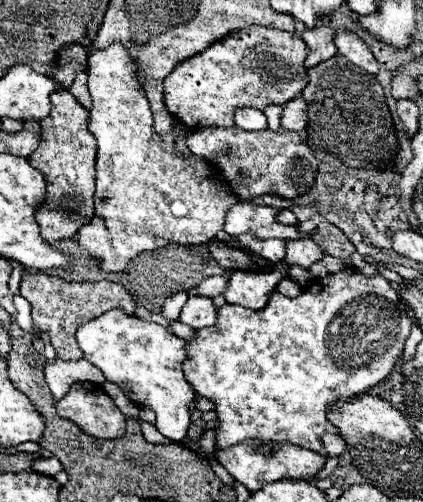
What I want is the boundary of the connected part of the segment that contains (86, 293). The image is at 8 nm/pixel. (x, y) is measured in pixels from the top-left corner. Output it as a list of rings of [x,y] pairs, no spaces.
[[[26,272],[22,276],[20,284],[20,294],[30,302],[32,306],[32,320],[34,326],[40,332],[46,332],[52,340],[54,350],[58,352],[60,358],[64,360],[78,360],[82,358],[80,346],[74,338],[76,328],[112,308],[124,308],[126,312],[134,314],[134,298],[128,290],[124,290],[120,284],[100,280],[100,282],[70,282],[60,276],[48,276],[44,272],[30,274]]]

